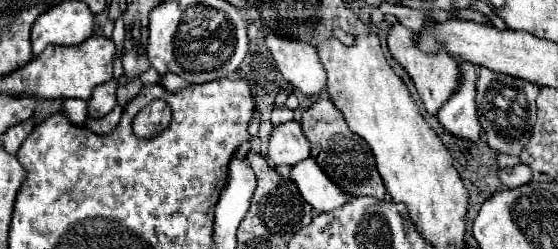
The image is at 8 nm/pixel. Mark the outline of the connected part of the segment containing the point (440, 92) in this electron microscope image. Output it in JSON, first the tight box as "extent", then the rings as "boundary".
{"extent":[387,24,461,114],"boundary":[[[394,24],[389,30],[389,34],[387,34],[387,46],[389,46],[391,56],[405,68],[405,72],[413,80],[425,110],[429,114],[437,114],[441,110],[441,106],[451,98],[451,94],[459,88],[459,84],[461,84],[461,68],[445,52],[439,52],[439,54],[421,52],[417,48],[417,44],[415,44],[415,38],[417,38],[415,32],[403,28],[402,24]]]}

